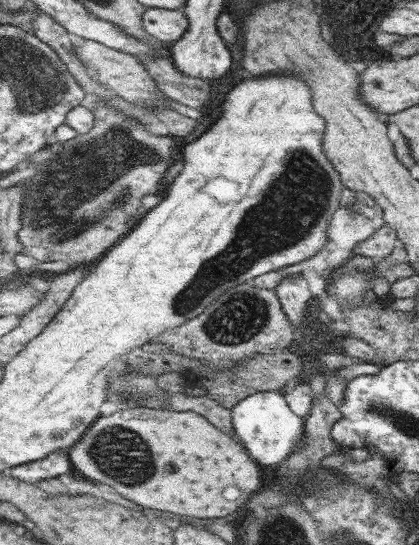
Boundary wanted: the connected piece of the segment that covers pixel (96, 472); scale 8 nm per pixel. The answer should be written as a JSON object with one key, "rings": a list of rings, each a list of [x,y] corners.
{"rings":[[[135,407],[117,411],[111,415],[99,417],[93,422],[90,429],[80,439],[80,442],[69,451],[72,460],[73,469],[79,477],[96,480],[100,483],[109,484],[113,489],[117,488],[123,496],[127,496],[129,500],[145,506],[145,508],[153,508],[153,510],[165,510],[165,512],[175,512],[175,514],[183,514],[183,516],[195,516],[195,518],[221,518],[227,516],[231,512],[235,512],[257,488],[259,488],[259,468],[257,464],[247,456],[245,448],[235,442],[233,438],[229,438],[227,434],[219,432],[217,428],[213,428],[203,416],[199,416],[197,412],[171,412],[171,410],[163,410],[161,408],[150,409],[145,407]]]}

